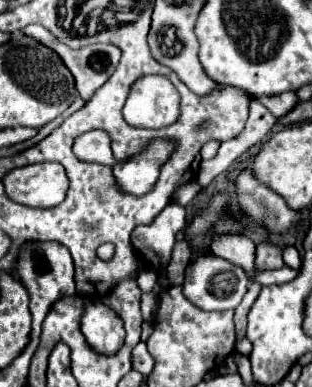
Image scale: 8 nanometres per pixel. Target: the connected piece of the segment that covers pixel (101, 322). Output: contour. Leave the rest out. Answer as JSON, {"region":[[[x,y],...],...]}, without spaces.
{"region":[[[101,301],[86,305],[83,317],[81,317],[81,331],[87,343],[97,353],[103,353],[103,355],[117,353],[125,337],[123,321],[119,321],[117,313]]]}

